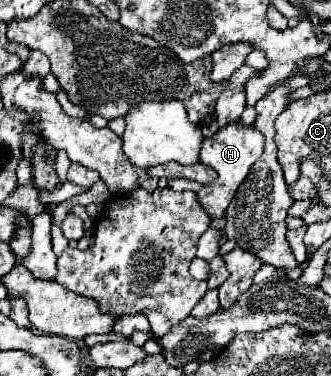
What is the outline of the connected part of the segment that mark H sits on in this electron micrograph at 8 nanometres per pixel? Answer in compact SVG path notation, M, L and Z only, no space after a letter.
M240 122L228 124L226 128L218 130L212 138L206 138L202 142L200 162L214 168L216 174L218 174L218 178L212 184L206 184L196 192L198 204L202 206L202 210L210 218L222 218L226 214L226 208L228 208L230 200L234 198L238 186L244 182L252 164L262 156L262 152L264 152L264 136L260 136L260 132L256 128L242 126Z

